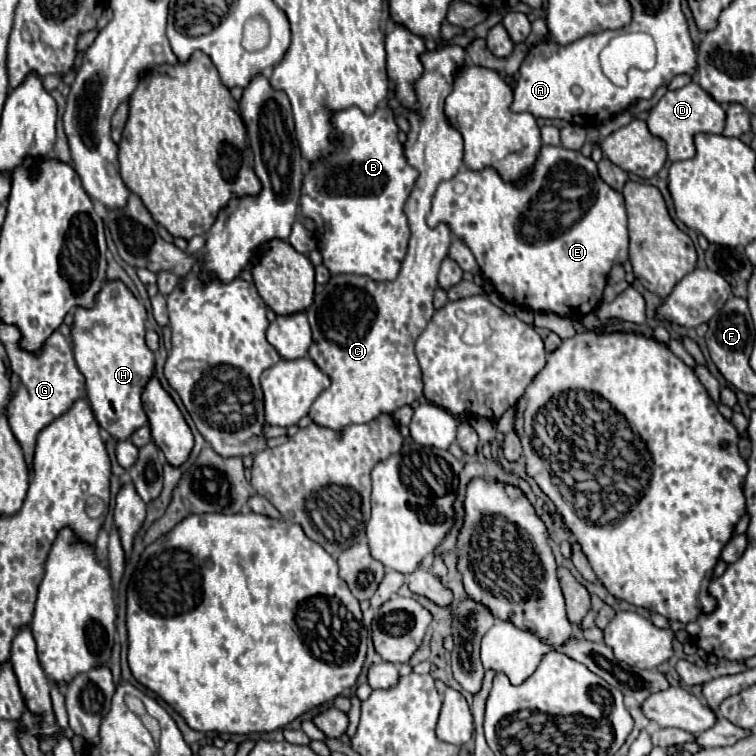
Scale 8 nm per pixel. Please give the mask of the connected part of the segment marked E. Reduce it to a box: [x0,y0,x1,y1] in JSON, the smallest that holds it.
[427,146,629,320]

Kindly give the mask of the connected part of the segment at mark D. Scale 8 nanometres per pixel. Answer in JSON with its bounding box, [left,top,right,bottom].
[647,82,725,162]

